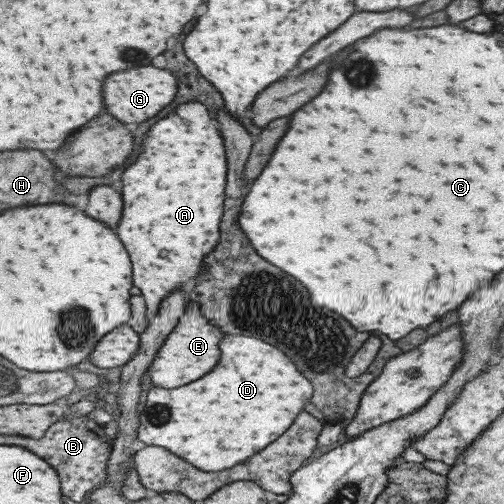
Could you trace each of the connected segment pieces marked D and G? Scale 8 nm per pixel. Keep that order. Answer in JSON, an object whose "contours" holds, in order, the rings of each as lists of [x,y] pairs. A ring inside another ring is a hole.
{"contours":[[[[227,336],[221,350],[225,350],[225,358],[221,360],[221,366],[209,374],[209,378],[201,378],[175,390],[150,388],[139,416],[140,446],[162,446],[199,470],[229,470],[267,448],[293,426],[313,392],[309,380],[305,380],[297,364],[273,344],[249,336]]],[[[145,66],[113,74],[113,78],[109,78],[109,88],[105,88],[105,94],[109,94],[109,112],[117,114],[117,118],[131,124],[155,118],[163,108],[167,108],[177,98],[177,90],[179,82],[169,70]]]]}

